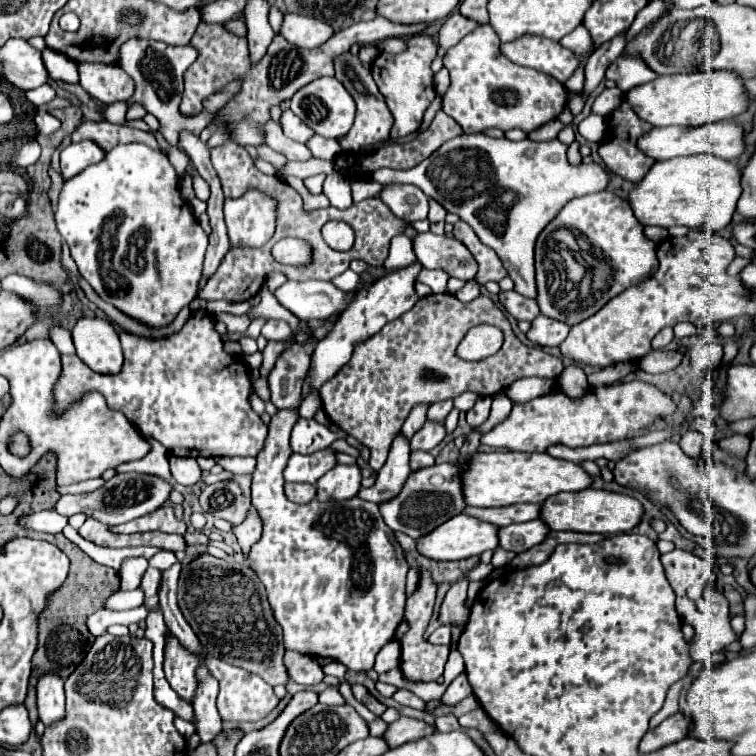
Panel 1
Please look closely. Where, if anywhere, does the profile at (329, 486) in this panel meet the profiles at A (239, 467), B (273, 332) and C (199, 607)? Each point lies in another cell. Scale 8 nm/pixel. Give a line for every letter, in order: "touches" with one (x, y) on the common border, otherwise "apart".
A: apart
B: apart
C: apart

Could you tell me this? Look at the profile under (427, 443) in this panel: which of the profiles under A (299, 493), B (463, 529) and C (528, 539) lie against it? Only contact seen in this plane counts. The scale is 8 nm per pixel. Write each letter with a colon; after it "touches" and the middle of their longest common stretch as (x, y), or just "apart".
A: apart
B: apart
C: apart

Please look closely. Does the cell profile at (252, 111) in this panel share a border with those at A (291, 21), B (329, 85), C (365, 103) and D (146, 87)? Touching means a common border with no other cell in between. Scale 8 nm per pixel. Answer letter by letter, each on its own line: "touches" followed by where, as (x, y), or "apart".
A: touches (305, 47)
B: touches (309, 82)
C: touches (334, 61)
D: touches (208, 96)

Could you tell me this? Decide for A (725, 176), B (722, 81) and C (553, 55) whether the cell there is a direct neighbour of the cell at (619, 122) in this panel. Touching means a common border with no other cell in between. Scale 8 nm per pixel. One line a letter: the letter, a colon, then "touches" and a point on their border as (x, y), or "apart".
A: touches (645, 174)
B: touches (637, 114)
C: apart

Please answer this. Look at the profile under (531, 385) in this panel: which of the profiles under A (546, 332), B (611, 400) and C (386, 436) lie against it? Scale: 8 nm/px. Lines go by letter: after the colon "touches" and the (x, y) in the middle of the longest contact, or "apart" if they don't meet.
A: apart
B: touches (535, 397)
C: touches (529, 376)

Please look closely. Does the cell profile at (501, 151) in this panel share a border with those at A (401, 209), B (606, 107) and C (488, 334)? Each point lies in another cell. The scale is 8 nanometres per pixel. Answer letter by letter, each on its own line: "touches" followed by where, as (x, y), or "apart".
A: touches (410, 184)
B: apart
C: apart

